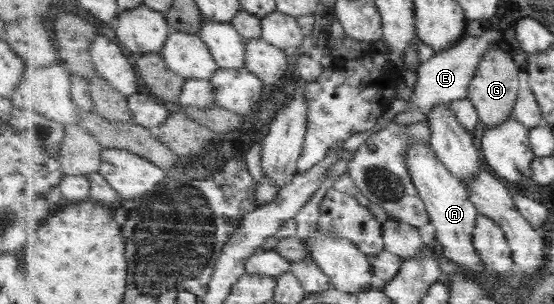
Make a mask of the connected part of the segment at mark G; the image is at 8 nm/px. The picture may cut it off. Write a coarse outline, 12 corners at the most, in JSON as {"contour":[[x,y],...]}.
{"contour":[[493,43],[468,89],[489,128],[512,117],[520,67]]}

